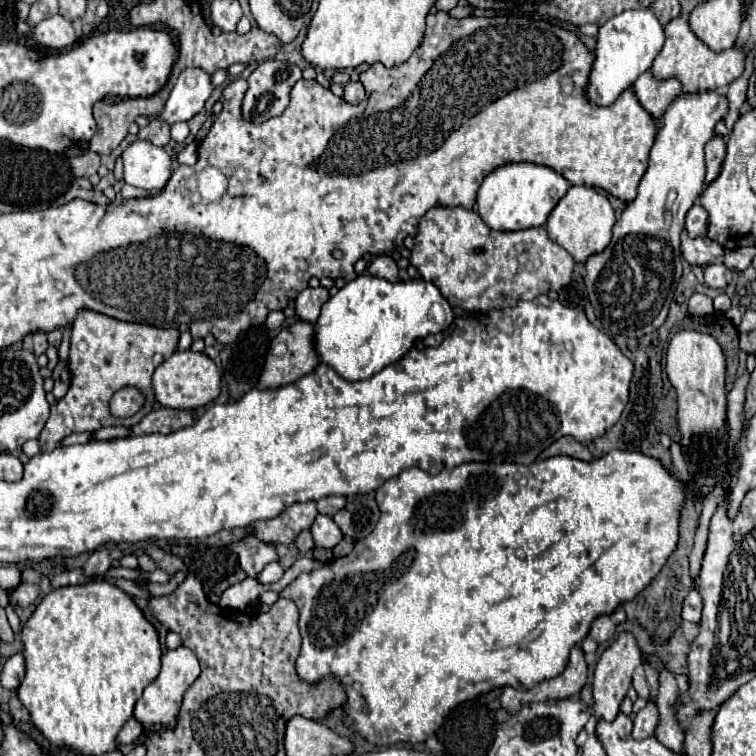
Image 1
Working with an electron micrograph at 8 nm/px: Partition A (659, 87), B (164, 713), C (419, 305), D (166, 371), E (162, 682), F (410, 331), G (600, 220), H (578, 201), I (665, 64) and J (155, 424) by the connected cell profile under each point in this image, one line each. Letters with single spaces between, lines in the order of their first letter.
A
B E
C F
D
G H
I
J

